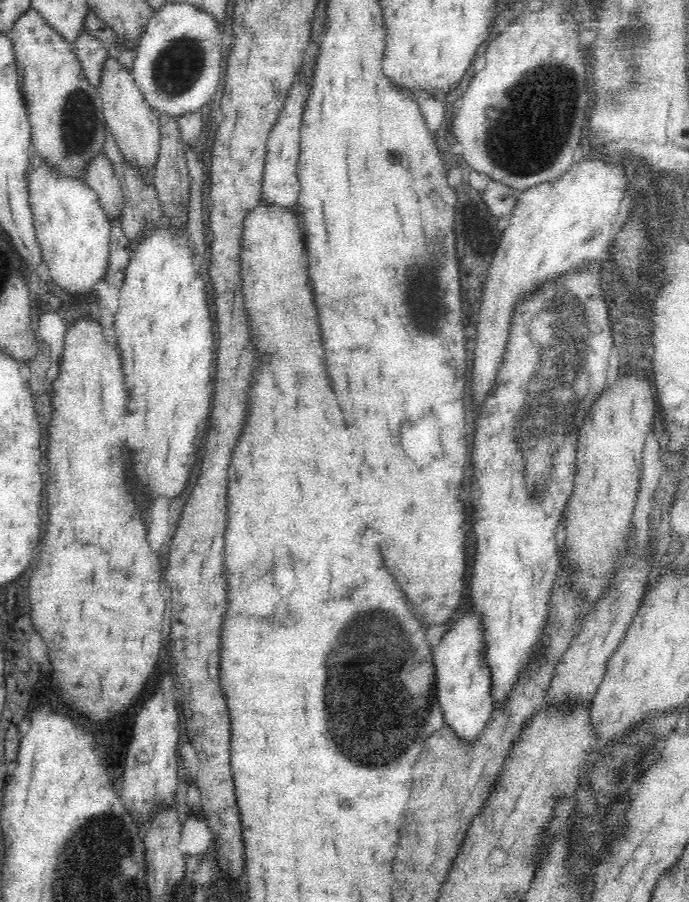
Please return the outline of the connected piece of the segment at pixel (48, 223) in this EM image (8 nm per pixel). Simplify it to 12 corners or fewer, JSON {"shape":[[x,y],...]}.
{"shape":[[32,163],[36,240],[53,282],[94,292],[110,221],[83,182]]}

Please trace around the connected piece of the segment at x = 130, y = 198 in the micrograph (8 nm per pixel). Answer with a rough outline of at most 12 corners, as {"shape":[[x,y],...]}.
{"shape":[[110,131],[102,152],[124,198],[121,228],[134,244],[164,218],[155,187],[125,162]]}

